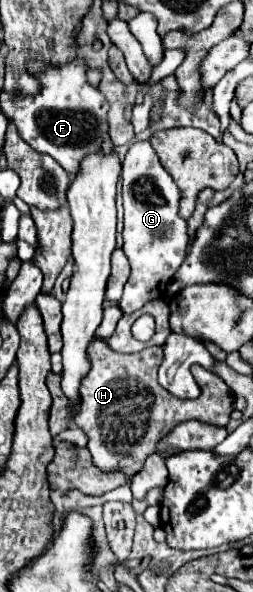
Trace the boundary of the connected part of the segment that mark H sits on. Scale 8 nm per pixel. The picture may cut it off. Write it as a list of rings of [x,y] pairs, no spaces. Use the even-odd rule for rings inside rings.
[[[104,340],[90,342],[90,374],[82,380],[82,408],[74,416],[74,424],[88,436],[92,462],[102,472],[120,470],[132,478],[142,470],[146,458],[158,450],[158,442],[180,422],[202,420],[214,426],[228,424],[234,410],[234,392],[210,370],[192,366],[200,396],[196,400],[180,400],[156,380],[162,356],[162,346],[144,348],[136,354],[120,354],[112,352]]]

